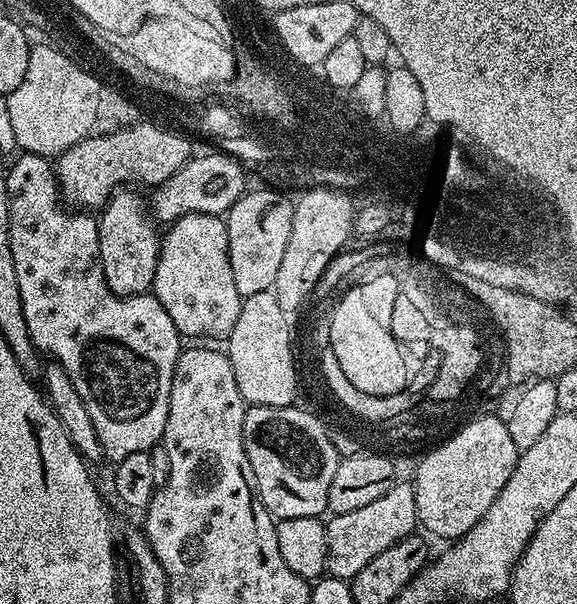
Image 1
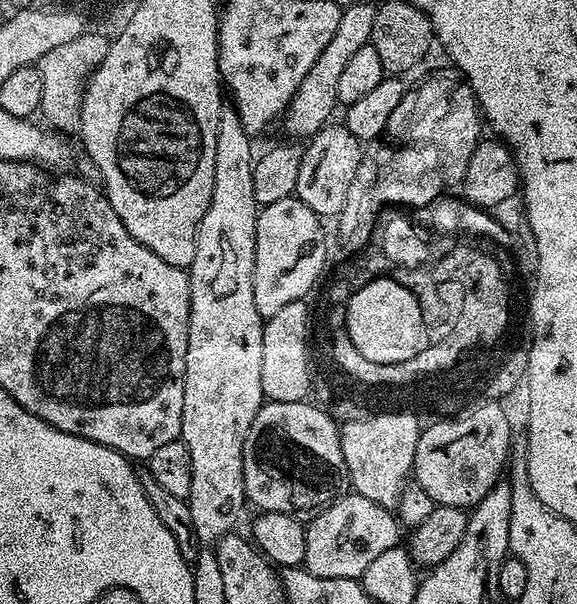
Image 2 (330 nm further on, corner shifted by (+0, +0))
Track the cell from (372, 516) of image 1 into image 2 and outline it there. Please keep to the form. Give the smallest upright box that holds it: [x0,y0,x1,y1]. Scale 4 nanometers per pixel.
[303,490,402,580]

